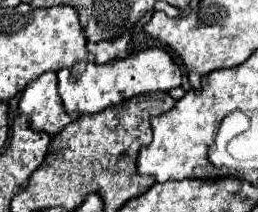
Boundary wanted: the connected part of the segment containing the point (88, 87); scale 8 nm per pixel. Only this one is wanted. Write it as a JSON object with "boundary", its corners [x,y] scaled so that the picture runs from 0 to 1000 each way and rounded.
{"boundary":[[[624,222],[554,231],[539,250],[492,259],[477,278],[438,278],[422,297],[345,297],[306,288],[275,316],[229,335],[229,448],[260,533],[384,533],[415,505],[461,495],[539,439],[578,429],[663,429],[702,401],[702,325],[671,288],[663,250]]]}

